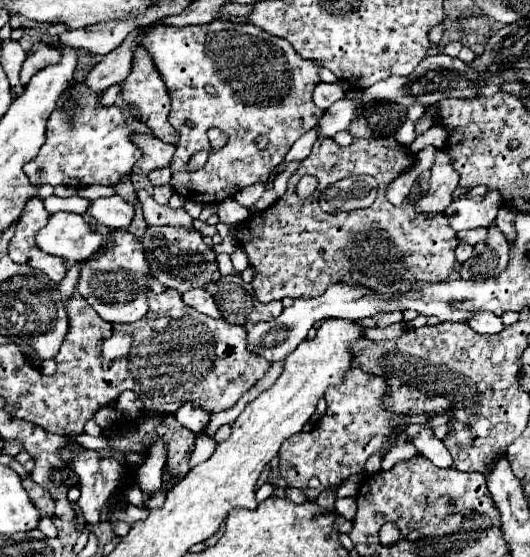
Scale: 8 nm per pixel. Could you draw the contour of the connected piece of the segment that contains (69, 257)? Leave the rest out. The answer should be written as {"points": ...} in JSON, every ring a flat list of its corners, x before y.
{"points":[[57,212,35,236,39,248,47,254,61,256,67,262,87,260,101,250,103,236,81,214]]}

